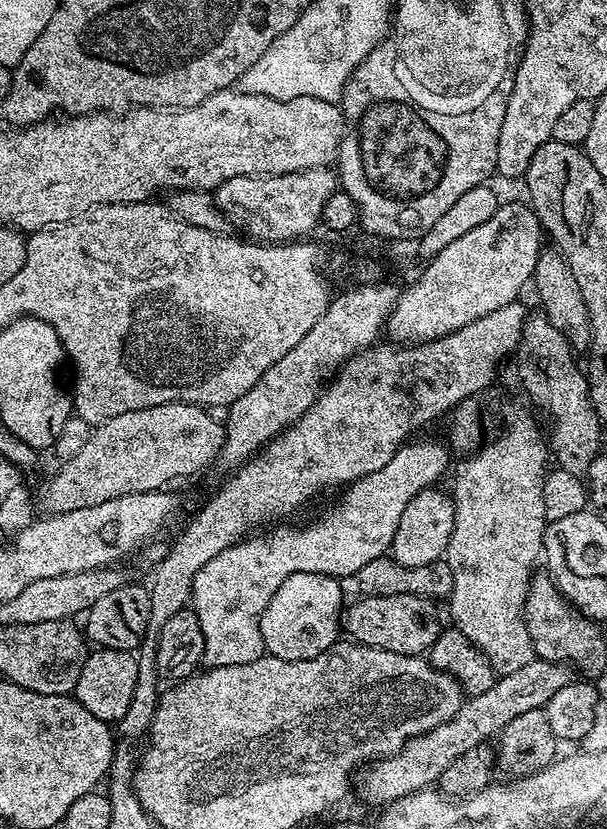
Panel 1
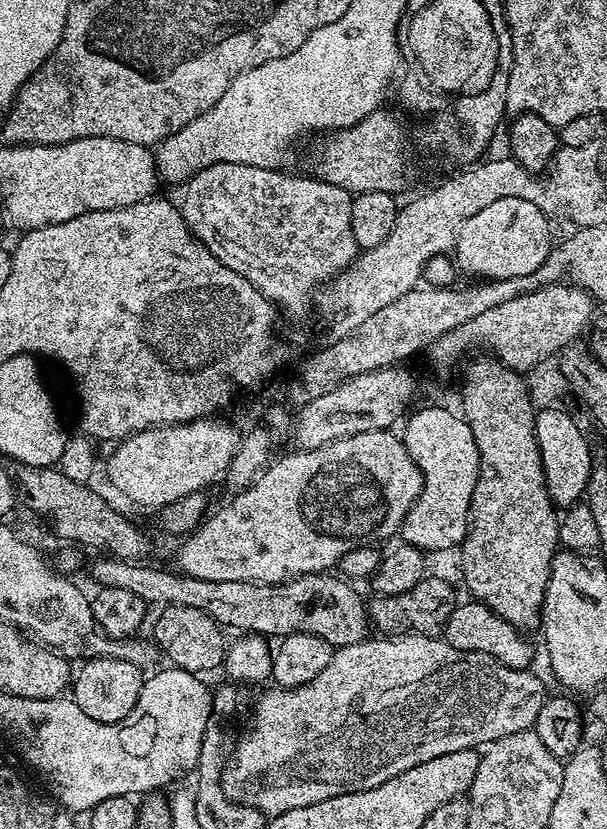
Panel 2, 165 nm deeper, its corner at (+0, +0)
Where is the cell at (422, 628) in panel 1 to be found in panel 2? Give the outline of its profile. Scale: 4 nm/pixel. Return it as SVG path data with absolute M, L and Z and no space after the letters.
M107 554L99 557L92 564L92 576L100 588L117 588L128 590L142 598L148 606L194 606L194 610L202 610L210 614L217 624L225 629L241 628L244 634L255 634L265 638L283 638L303 634L317 636L330 642L333 649L345 648L351 644L362 642L370 632L370 617L365 597L355 592L347 579L328 572L311 572L305 576L294 576L291 580L283 580L281 584L261 584L260 582L206 582L202 578L190 578L179 570L166 572L162 568L151 568L148 562L129 562L118 560Z

